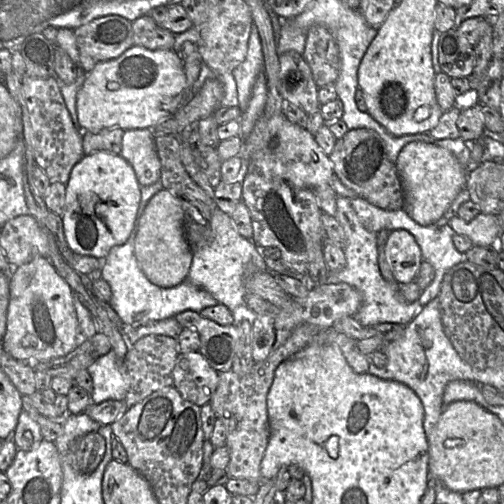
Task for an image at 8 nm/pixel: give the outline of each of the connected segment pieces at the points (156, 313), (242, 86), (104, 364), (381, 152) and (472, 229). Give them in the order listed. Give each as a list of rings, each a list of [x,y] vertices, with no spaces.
[[[160,180],[154,184],[142,187],[141,201],[135,225],[128,240],[124,244],[114,246],[102,262],[101,278],[109,283],[112,291],[110,304],[124,323],[135,328],[153,321],[173,317],[183,311],[200,312],[206,307],[218,304],[218,301],[211,293],[192,284],[188,279],[174,287],[159,287],[147,278],[138,264],[134,250],[139,220],[148,201],[162,189],[164,188]]]
[[[252,26],[245,59],[233,70],[238,91],[238,105],[242,113],[248,108],[256,77],[263,64],[261,38],[256,26]]]
[[[114,350],[98,358],[87,368],[93,380],[92,403],[125,400],[129,390],[129,374]]]
[[[349,130],[336,140],[329,158],[333,162],[334,174],[346,188],[354,192],[355,197],[363,198],[385,210],[404,207],[403,188],[397,166],[388,157],[384,140],[374,130]]]
[[[482,212],[470,221],[463,220],[455,215],[448,224],[456,234],[470,238],[474,246],[488,247],[496,245],[500,234],[503,232],[497,215]]]

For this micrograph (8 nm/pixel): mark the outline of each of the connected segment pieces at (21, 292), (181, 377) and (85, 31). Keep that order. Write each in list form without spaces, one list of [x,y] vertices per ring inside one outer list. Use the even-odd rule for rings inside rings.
[[[45,257],[14,267],[9,276],[9,305],[6,332],[1,342],[4,351],[17,360],[49,360],[63,357],[76,349],[88,338],[81,335],[74,305],[75,294],[54,266]]]
[[[199,351],[180,353],[173,370],[173,386],[198,406],[210,403],[220,374]]]
[[[118,15],[94,19],[73,32],[81,68],[86,73],[100,62],[118,58],[134,45],[132,22]]]

